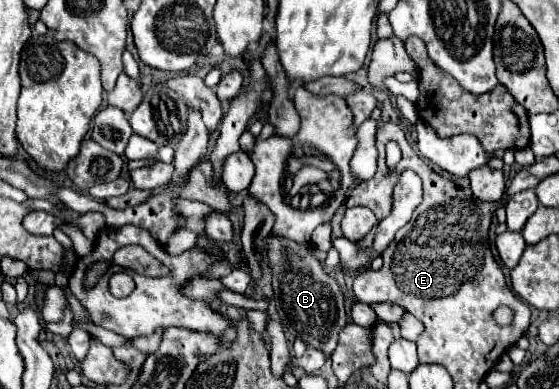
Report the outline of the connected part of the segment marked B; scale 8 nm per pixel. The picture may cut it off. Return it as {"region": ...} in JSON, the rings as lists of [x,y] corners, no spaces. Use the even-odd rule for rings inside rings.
{"region":[[[270,238],[268,262],[272,268],[276,310],[282,324],[290,334],[304,340],[310,348],[322,350],[324,356],[330,358],[338,342],[338,332],[348,324],[346,304],[340,286],[334,278],[326,274],[322,262],[312,256],[312,248],[298,246],[288,238]]]}

